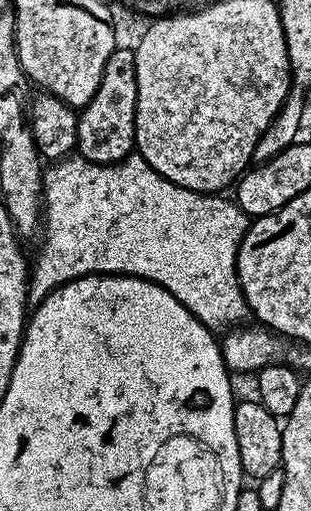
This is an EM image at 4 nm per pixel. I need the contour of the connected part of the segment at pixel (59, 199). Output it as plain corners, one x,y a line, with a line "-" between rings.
79,154
50,163
43,172
43,232
45,228
45,241
41,244
41,253
37,256
37,264
35,260
31,268
28,303
36,306
47,298
47,294
54,292
60,284
66,284
69,280
78,280
84,276
102,274
106,276
138,276
144,280
155,282
166,288
171,294
175,294
175,298
179,298
179,302
183,302
183,306
187,306
187,310
191,310
191,314
195,318
199,318
199,322
203,322
205,327
210,330
218,330
217,328
229,330
234,326
244,325
246,323
245,316
250,315
250,310
248,302
245,301
245,295
241,292
241,286
237,282
237,255
239,254
239,246
245,237
245,231
250,226
251,218
237,205
236,199
224,200
225,198
221,194
192,192
167,178
163,178
163,174
156,172
140,154
134,154
127,157
126,160
120,160
118,164
96,164
90,160
84,160

